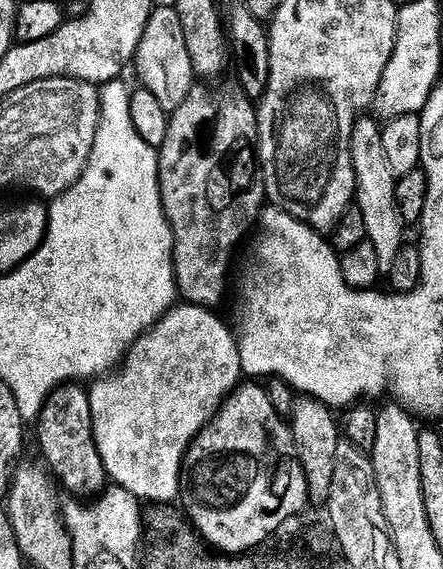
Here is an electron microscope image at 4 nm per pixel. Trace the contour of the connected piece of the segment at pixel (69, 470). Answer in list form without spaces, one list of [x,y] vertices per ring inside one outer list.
[[[82,386],[58,387],[50,395],[45,408],[41,411],[41,418],[35,425],[37,443],[45,454],[46,461],[44,462],[48,470],[56,476],[63,487],[65,485],[66,489],[73,494],[70,496],[93,495],[92,497],[97,497],[106,490],[107,476],[103,461],[99,457],[99,449],[95,445],[89,393],[88,390],[80,387]]]

